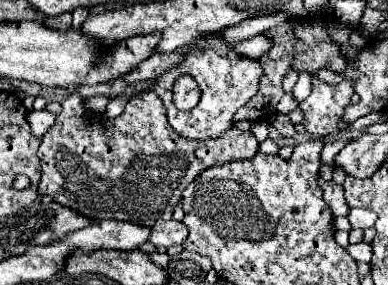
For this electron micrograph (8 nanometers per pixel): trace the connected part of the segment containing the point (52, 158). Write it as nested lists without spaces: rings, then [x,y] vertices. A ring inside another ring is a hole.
[[[156,93],[136,95],[126,103],[126,109],[120,117],[108,119],[104,115],[86,111],[80,95],[72,95],[62,103],[62,113],[56,117],[54,125],[42,137],[38,157],[42,179],[38,183],[38,193],[52,197],[56,203],[70,207],[92,219],[128,219],[140,225],[152,227],[150,243],[154,247],[172,247],[182,245],[188,239],[188,227],[172,219],[173,206],[180,202],[182,191],[192,183],[204,169],[212,165],[224,165],[228,161],[252,159],[258,151],[258,141],[250,131],[240,131],[232,127],[218,139],[192,141],[176,135],[166,121],[166,111]]]

